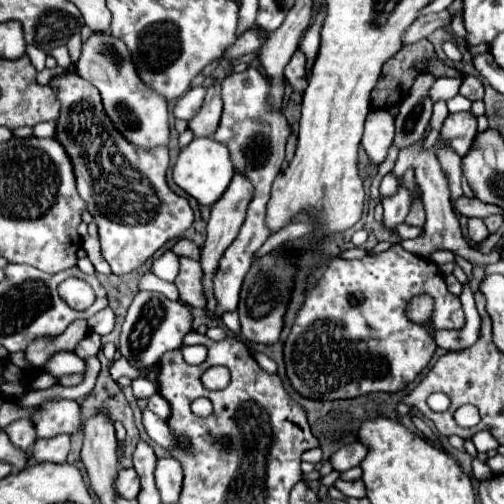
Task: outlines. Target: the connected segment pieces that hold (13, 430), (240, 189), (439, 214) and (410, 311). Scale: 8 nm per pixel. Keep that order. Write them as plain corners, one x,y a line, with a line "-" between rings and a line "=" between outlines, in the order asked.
17,419
13,423
9,423
7,427
3,427
1,431
7,433
9,441
19,447
21,451
29,451
29,447
33,447
35,443
35,427
31,425
29,419
=
233,175
233,181
229,185
229,189
223,193
223,197
211,207
211,219
207,223
207,241
205,245
201,247
201,257
199,257
199,263
201,263
201,271
203,271
203,295
207,299
207,315
209,317
217,317
215,315
215,309
217,309
217,299
215,299
215,293
213,293
213,277
215,277
215,269
219,267
219,259
221,255
225,253
225,249
235,241
241,225
243,225
243,217
247,213
247,205
251,201
251,183
245,179
245,177
239,177
239,175
=
411,145
411,149
403,149
399,151
399,157
395,161
395,165
392,172
398,179
402,178
410,166
415,169
415,175
417,175
417,183
421,187
421,193
423,193
423,203
425,203
425,213
427,213
427,221
425,221
425,227
423,227
423,235
419,235
417,239
408,239
401,241
401,247
407,249
409,253
415,253
419,257
429,257
431,253
439,251
439,249
449,249
453,253
459,253
463,255
467,261
471,263
479,263
479,265
489,265
489,263
495,263
497,259
501,258
501,254
498,251
493,251
489,255
483,255
481,251
473,249
467,239
461,235
461,227
459,227
459,219
457,215
453,213
451,209
451,201
449,201
449,185
447,185
447,177
437,161
437,155
433,151
425,151
419,145
=
419,295
419,297
411,299
411,303
407,307
407,315
413,317
415,323
427,325
433,309
433,299
429,295

